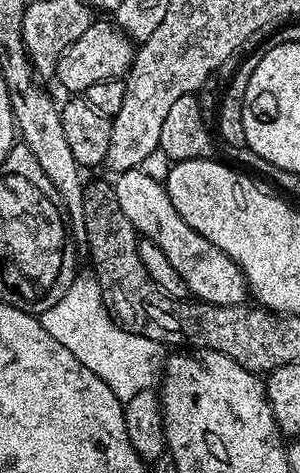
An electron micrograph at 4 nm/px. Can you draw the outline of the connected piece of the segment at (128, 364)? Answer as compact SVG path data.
M78 274L71 289L67 289L67 293L59 297L59 302L51 305L51 309L44 311L39 318L43 329L47 329L59 345L71 349L77 360L87 365L87 369L91 369L91 373L95 373L95 377L106 383L111 393L122 401L158 386L167 362L166 348L120 327L105 308L101 286L92 274Z

